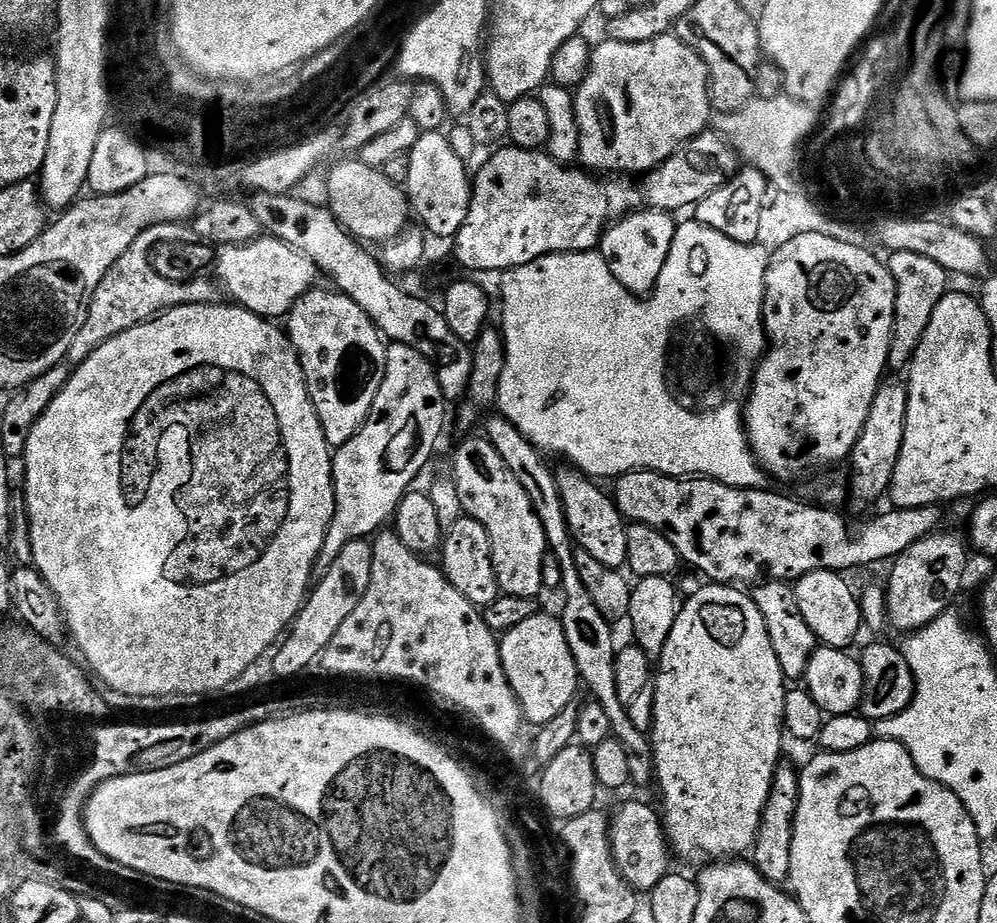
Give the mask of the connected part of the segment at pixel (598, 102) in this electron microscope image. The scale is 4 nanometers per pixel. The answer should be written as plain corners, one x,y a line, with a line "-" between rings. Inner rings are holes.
674,34
637,44
610,39
603,43
593,47
586,78
574,92
580,131
579,163
596,174
650,172
675,154
680,145
709,127
714,109
708,97
708,71
700,55

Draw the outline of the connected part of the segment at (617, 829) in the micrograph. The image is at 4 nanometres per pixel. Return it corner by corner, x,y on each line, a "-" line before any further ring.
628,800
625,804
618,805
616,813
610,816
612,861
616,864
622,879
640,894
651,892
652,888
658,885
659,880
670,872
668,866
670,852
666,847
657,813
653,812
636,800

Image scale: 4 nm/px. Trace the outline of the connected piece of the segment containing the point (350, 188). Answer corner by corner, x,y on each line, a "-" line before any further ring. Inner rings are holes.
358,158
344,159
348,160
334,165
328,176
327,207
336,215
342,227
347,228
359,241
393,240
404,231
410,220
410,205
405,189
390,182
381,169
366,166

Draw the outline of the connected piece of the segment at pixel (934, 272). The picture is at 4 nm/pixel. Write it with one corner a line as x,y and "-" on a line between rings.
893,252
887,257
886,263
896,287
888,368
900,374
911,364
912,356
918,350
918,342
922,342
922,334
926,334
926,326
930,326
930,314
934,314
934,306
938,306
938,302
949,291
950,273
923,254

